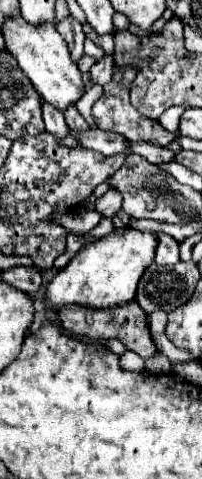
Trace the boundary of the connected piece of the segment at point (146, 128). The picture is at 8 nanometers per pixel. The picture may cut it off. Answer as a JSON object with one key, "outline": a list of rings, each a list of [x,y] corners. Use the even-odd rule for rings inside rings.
{"outline":[[[126,66],[122,70],[114,70],[114,78],[108,86],[104,86],[102,98],[92,106],[92,116],[96,118],[96,128],[106,132],[118,132],[130,138],[132,142],[152,142],[158,146],[166,146],[174,140],[174,134],[164,132],[164,128],[158,124],[158,120],[150,120],[138,114],[134,106],[130,104],[130,84],[134,80],[134,68]]]}

